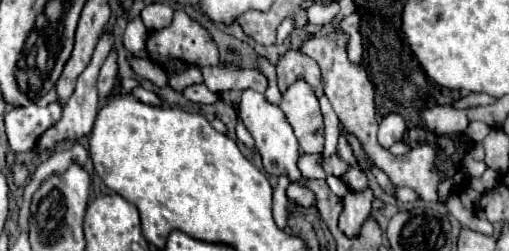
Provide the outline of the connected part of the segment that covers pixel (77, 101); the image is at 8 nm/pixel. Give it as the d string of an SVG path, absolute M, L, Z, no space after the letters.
M104 31L104 35L100 37L96 49L94 49L94 55L92 55L90 65L88 65L88 67L84 69L84 73L78 77L76 91L74 91L74 95L70 97L70 101L66 103L62 117L60 117L52 127L48 127L48 131L44 131L44 135L40 135L38 145L36 145L40 153L44 153L44 151L52 151L52 149L54 149L58 143L62 143L62 141L78 141L80 137L84 137L84 135L90 133L90 129L92 129L92 125L94 125L94 119L96 119L98 103L100 103L100 97L98 97L98 91L96 91L98 71L100 71L104 59L108 57L112 45L114 45L114 35L112 35L112 31Z

